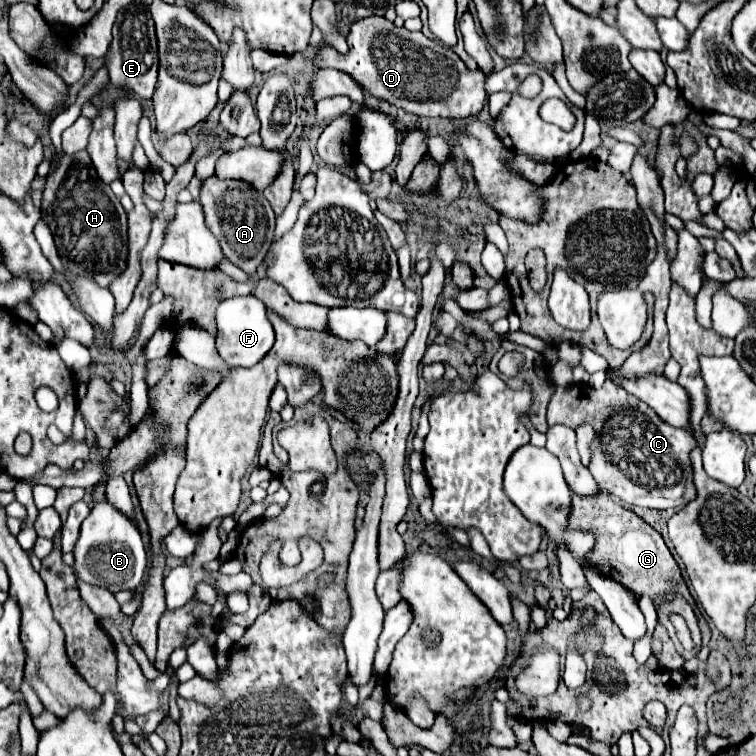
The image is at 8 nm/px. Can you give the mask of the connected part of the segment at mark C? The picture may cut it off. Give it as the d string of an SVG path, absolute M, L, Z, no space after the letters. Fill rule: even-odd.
M606 380L600 390L590 386L556 388L548 408L548 424L576 428L582 422L594 424L598 432L588 470L602 490L624 500L628 496L632 496L632 500L638 496L638 506L662 510L682 508L696 498L690 452L698 444L690 430L664 424L648 404L610 380ZM656 474L660 474L660 478Z

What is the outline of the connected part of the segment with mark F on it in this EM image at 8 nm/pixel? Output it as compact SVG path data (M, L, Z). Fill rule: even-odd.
M254 294L234 296L234 298L224 300L218 306L216 322L218 322L216 348L218 348L218 354L224 360L228 360L228 364L254 366L264 358L264 354L274 344L274 328L266 316L266 306Z

